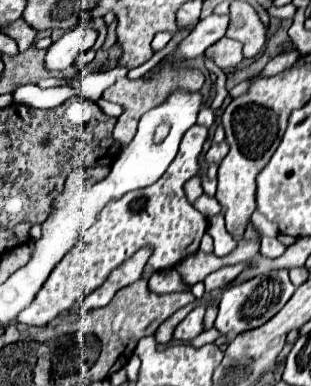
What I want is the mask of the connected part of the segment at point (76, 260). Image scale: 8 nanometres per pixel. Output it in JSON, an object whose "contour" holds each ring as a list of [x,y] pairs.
{"contour":[[[194,124],[192,128],[188,128],[182,138],[178,156],[172,160],[164,176],[160,176],[160,180],[156,180],[152,186],[128,192],[116,202],[110,202],[92,228],[92,234],[82,236],[80,242],[56,264],[42,290],[36,294],[34,302],[20,312],[18,322],[30,326],[48,324],[58,314],[70,310],[80,298],[100,288],[110,272],[118,268],[124,260],[134,256],[140,248],[152,248],[152,268],[148,266],[146,270],[152,274],[164,268],[174,268],[180,260],[198,252],[200,238],[208,228],[208,220],[186,200],[182,186],[198,172],[198,154],[206,136],[208,128],[202,124]]]}

